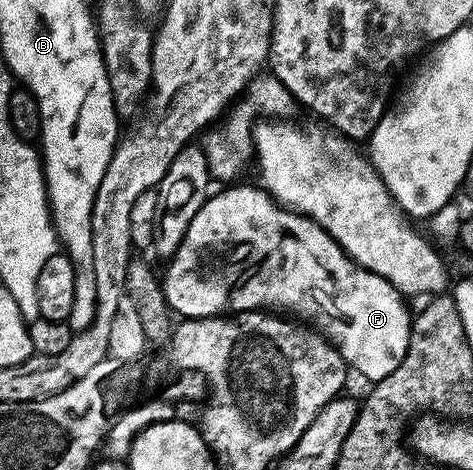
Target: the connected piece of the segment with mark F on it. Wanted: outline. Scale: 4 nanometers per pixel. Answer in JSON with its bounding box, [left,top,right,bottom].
[161,186,413,382]

